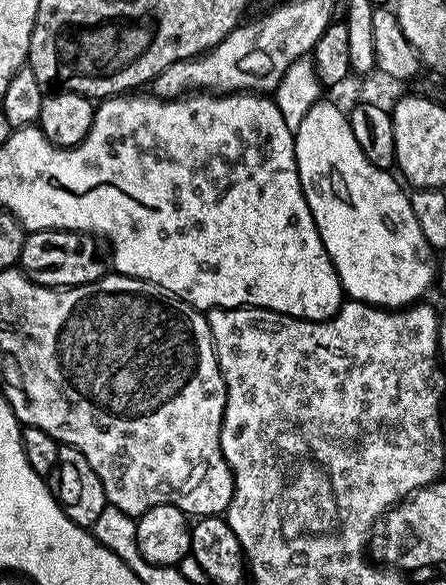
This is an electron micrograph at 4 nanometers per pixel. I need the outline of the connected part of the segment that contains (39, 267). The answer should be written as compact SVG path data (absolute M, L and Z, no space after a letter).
M35 230L26 233L20 269L40 286L68 288L91 284L105 277L107 266L97 259L97 246L92 237L75 230Z

